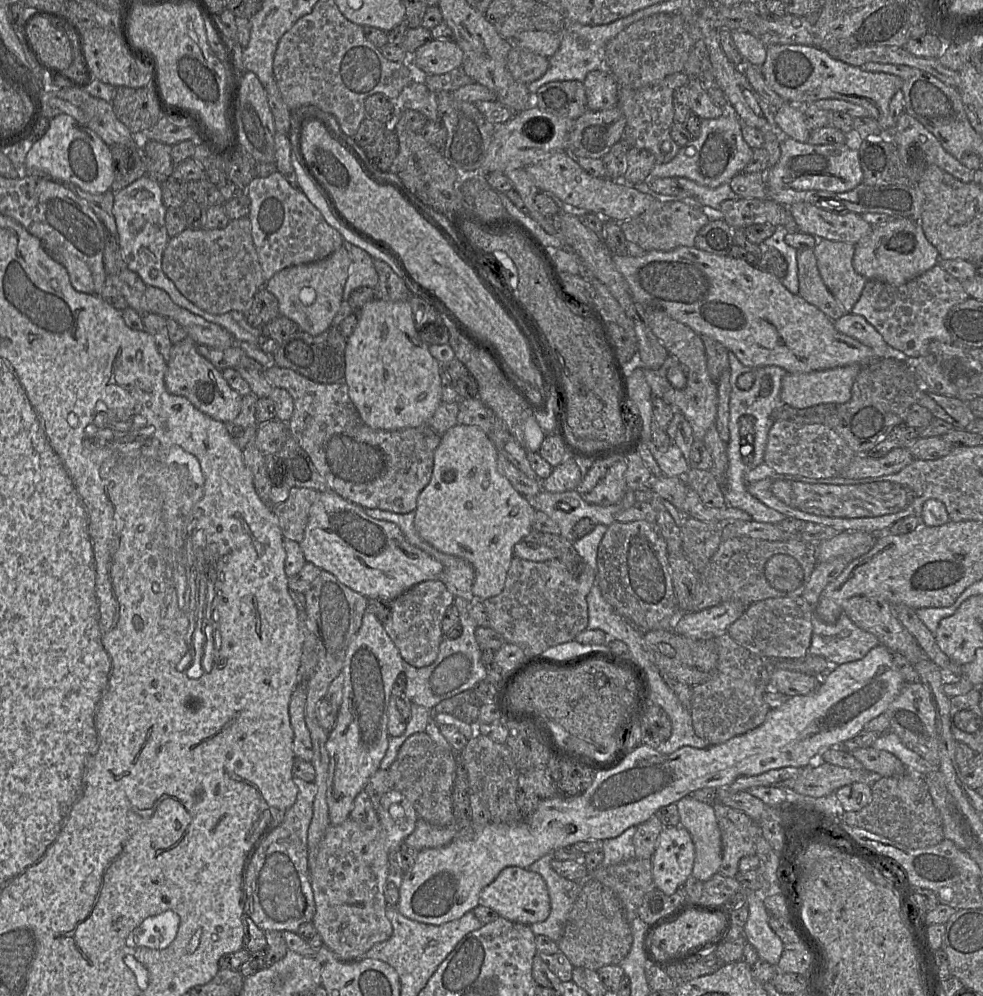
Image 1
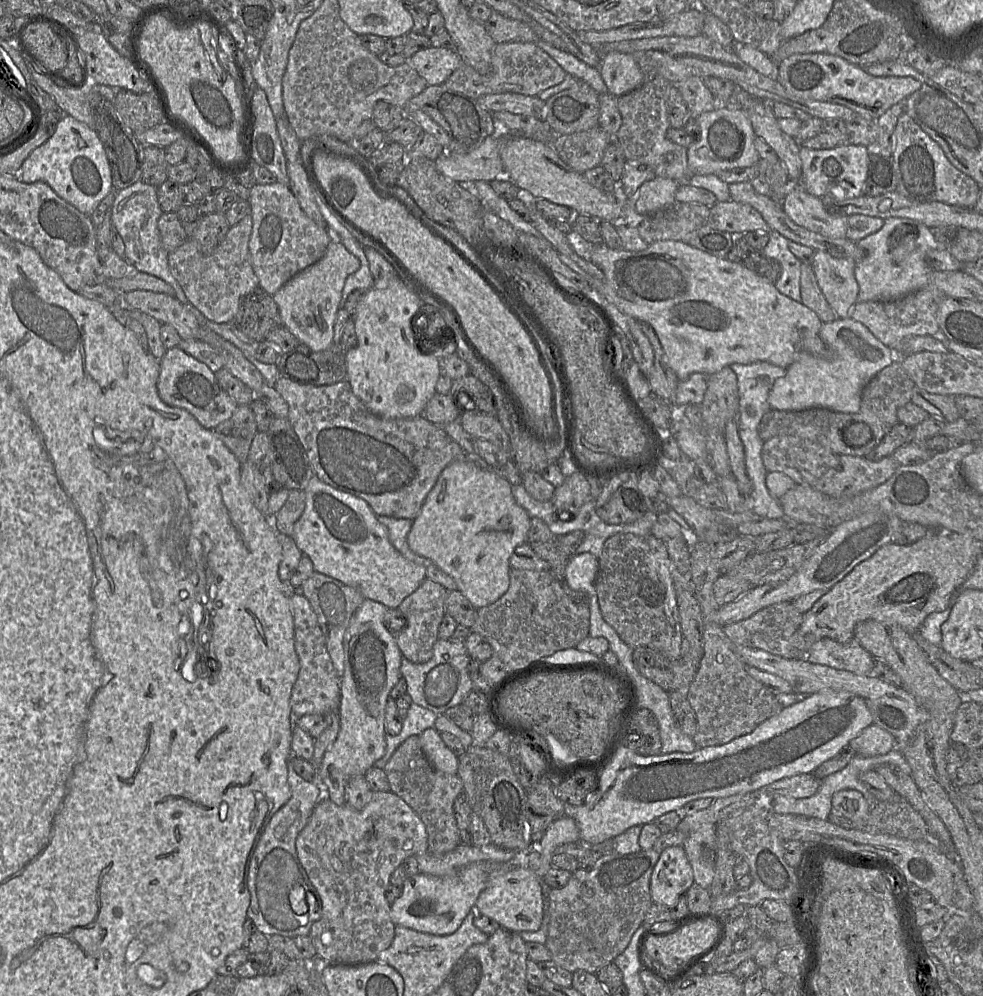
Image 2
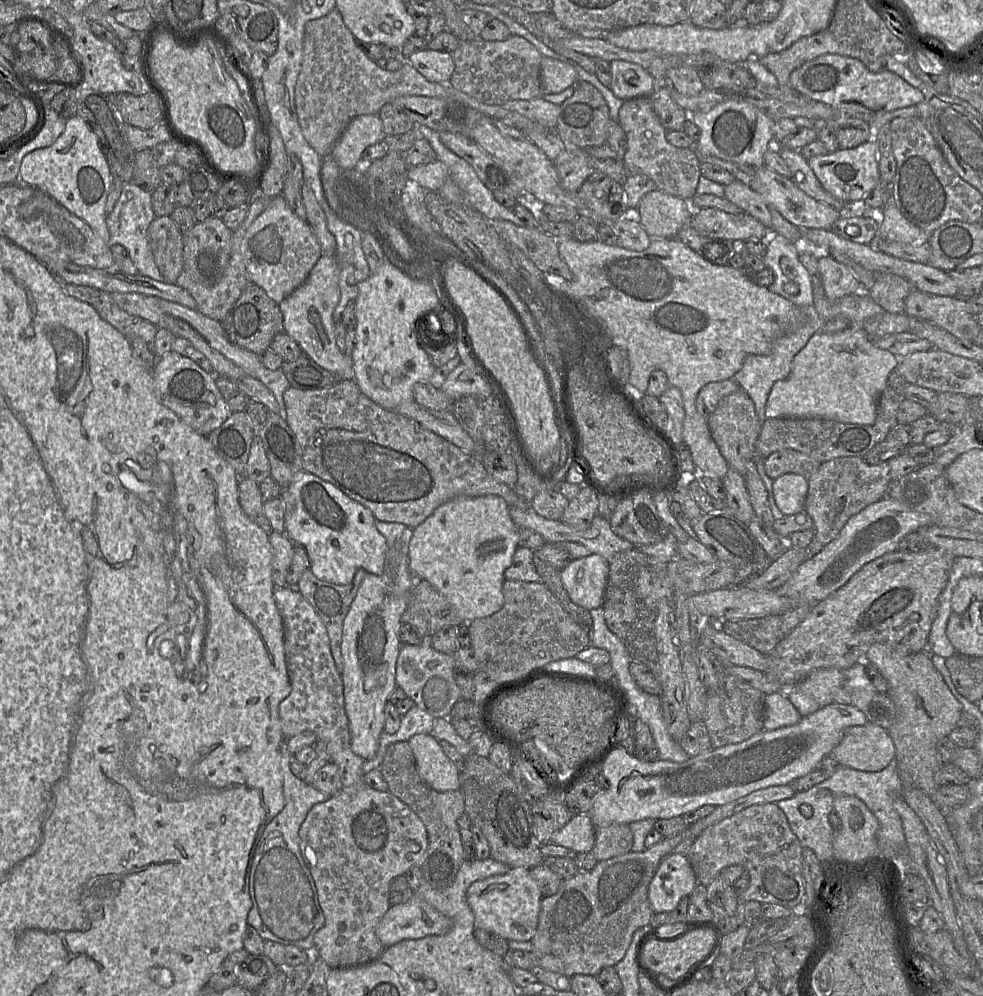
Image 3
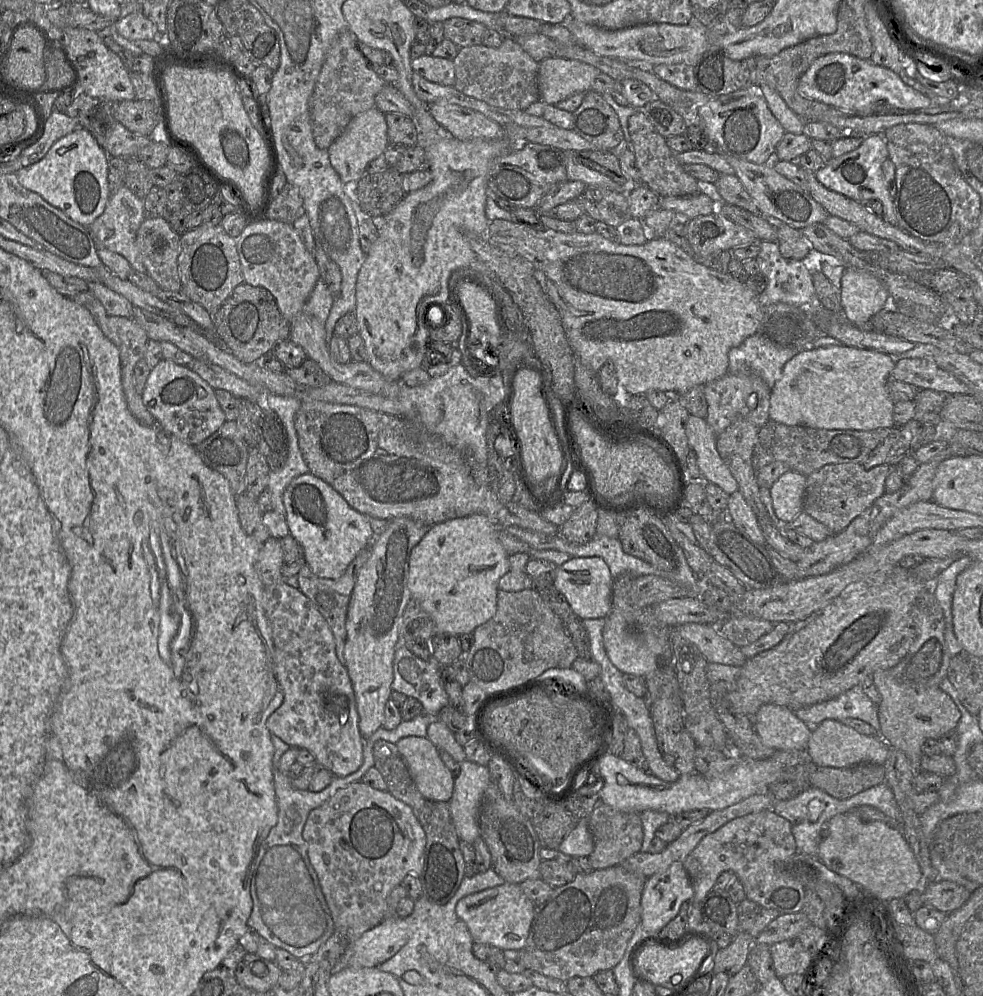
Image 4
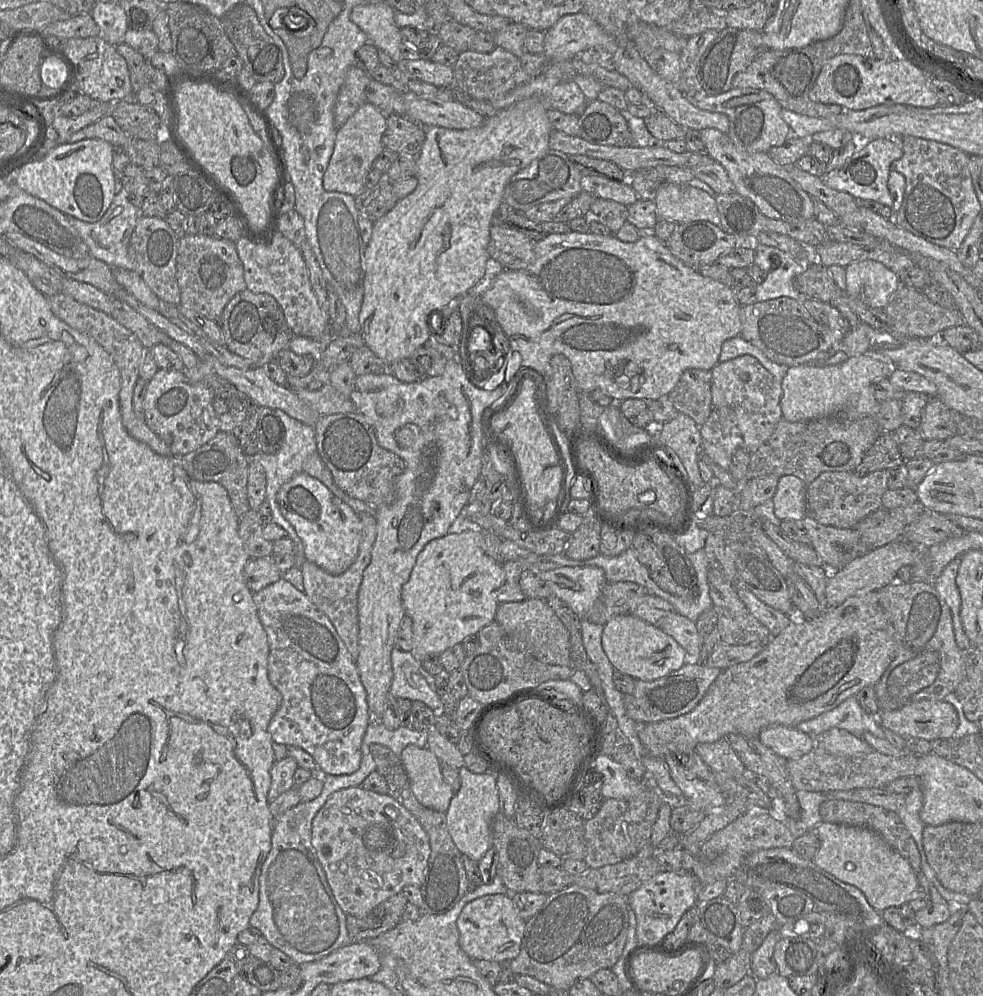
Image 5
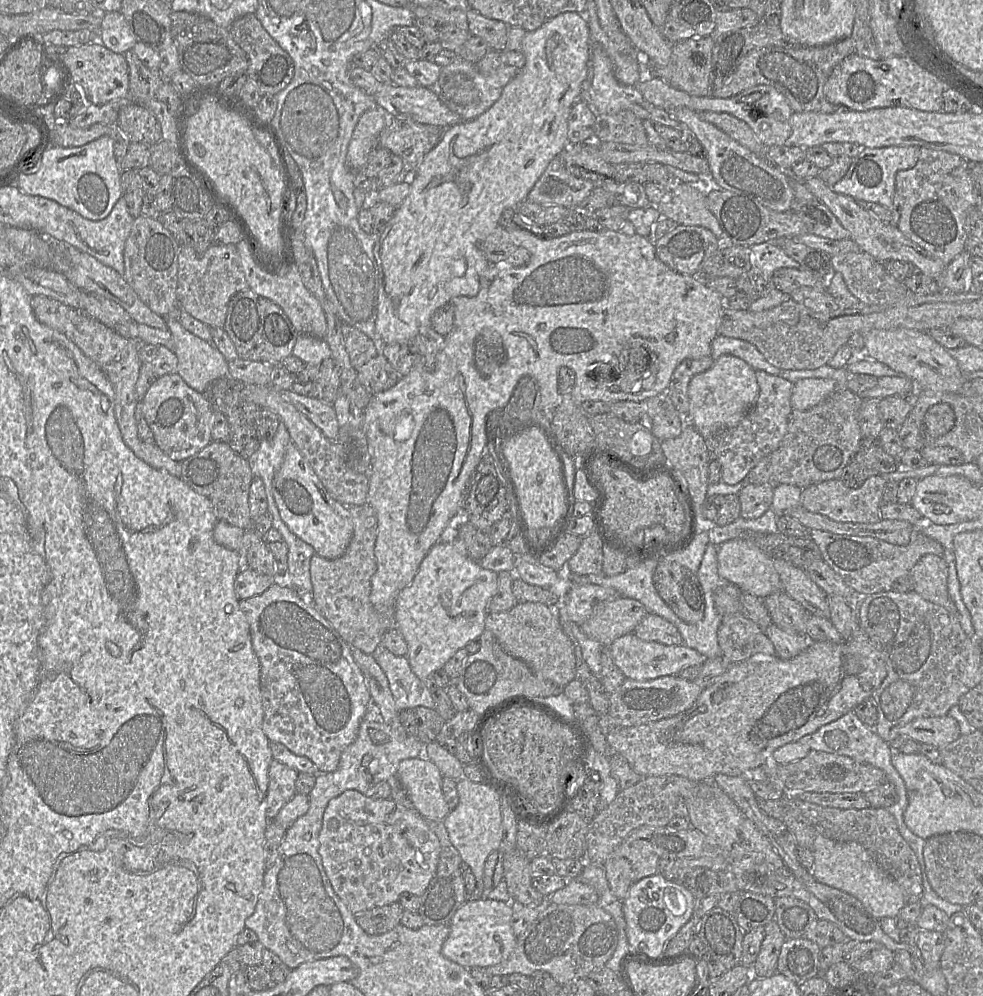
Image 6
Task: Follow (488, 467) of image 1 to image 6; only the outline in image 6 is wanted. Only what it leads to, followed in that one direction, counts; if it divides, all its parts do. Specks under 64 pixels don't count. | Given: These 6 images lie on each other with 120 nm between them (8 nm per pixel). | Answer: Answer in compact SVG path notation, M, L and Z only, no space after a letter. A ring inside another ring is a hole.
M440 540L432 546L429 552L424 557L417 574L415 575L412 583L404 588L397 597L395 606L395 625L393 628L398 629L403 638L405 639L408 646L407 658L412 671L423 681L431 680L433 684L432 674L437 669L443 668L445 663L461 648L466 647L466 645L479 638L480 635L485 630L485 619L488 613L488 604L494 595L498 591L498 574L494 571L484 569L480 566L478 561L474 561L462 554L452 542Z

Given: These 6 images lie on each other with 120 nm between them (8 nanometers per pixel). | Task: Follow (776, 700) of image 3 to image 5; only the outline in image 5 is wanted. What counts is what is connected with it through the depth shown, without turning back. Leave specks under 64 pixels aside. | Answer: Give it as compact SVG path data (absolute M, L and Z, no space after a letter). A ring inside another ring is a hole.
M770 725L763 728L758 737L763 745L787 760L797 759L815 746L815 738L796 726Z

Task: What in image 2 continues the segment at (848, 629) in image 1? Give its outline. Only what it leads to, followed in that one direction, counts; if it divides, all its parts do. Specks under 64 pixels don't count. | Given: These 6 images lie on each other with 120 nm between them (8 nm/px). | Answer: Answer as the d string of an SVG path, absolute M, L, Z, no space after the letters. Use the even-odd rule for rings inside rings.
M827 637L816 641L805 658L815 664L870 676L875 660L855 638L847 643L839 643Z

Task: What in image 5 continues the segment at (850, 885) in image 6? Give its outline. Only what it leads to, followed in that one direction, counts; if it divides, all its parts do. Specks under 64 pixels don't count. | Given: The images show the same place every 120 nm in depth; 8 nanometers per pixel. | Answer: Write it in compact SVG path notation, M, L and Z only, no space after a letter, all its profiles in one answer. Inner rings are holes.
M821 822L815 829L820 841L813 863L822 870L830 873L838 880L858 888L866 897L868 903L878 912L888 907L901 907L916 893L919 887L916 872L909 862L876 832L866 827L849 826L830 822Z

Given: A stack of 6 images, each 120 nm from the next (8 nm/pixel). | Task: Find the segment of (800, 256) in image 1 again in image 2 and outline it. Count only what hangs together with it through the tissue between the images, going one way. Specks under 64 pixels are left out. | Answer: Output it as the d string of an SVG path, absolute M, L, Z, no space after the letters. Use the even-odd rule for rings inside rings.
M801 264L800 290L802 303L813 310L823 323L838 319L820 289L811 264Z

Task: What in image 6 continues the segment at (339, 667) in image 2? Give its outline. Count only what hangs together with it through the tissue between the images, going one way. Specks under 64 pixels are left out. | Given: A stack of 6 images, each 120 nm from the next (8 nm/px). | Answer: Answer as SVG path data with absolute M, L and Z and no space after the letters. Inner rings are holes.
M368 503L350 506L349 511L354 531L345 553L336 559L326 559L314 554L310 560L312 603L348 645L372 654L388 631L384 629L379 613L370 601L371 578L377 570L374 549L378 522L373 507Z

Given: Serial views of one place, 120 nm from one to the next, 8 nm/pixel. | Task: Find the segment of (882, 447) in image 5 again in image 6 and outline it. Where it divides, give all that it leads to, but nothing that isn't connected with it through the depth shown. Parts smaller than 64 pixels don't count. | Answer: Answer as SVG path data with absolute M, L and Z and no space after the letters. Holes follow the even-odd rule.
M878 438L863 439L840 480L852 488L860 487L868 478L886 475L899 469L899 459L887 454Z

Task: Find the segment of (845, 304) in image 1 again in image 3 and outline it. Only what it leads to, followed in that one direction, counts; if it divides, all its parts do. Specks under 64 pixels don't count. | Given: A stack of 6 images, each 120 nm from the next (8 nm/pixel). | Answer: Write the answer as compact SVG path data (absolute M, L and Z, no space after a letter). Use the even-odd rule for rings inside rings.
M825 255L818 259L818 268L825 295L830 303L848 295L861 294L861 283L849 266Z

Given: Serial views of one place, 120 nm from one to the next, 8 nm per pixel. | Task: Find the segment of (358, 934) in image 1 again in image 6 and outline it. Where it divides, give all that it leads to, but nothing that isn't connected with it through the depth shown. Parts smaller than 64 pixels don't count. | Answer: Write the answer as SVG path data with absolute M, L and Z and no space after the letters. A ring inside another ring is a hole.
M346 790L327 805L318 851L334 892L356 916L397 902L403 893L421 897L436 873L440 842L416 809Z

